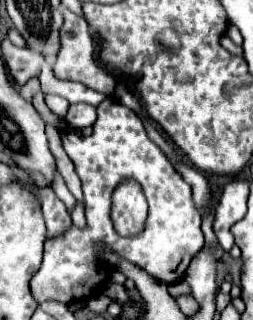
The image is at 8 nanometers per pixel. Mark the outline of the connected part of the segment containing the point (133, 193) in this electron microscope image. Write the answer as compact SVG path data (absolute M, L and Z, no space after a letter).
M121 182L113 192L111 220L115 232L121 236L135 236L143 230L147 220L147 200L137 182Z

